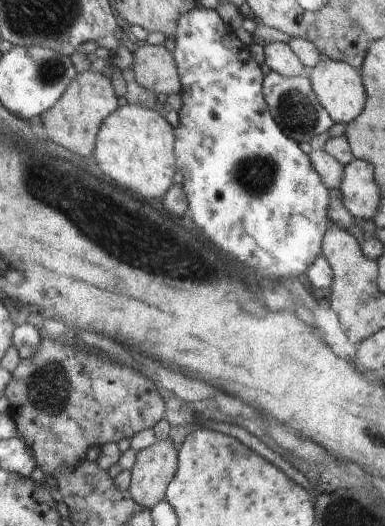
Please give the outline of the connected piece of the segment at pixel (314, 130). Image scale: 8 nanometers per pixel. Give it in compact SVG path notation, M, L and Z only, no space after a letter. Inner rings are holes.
M271 72L264 76L262 83L263 97L269 111L279 126L279 129L297 143L309 142L315 135L329 132L333 121L329 112L315 99L314 87L305 75L294 77L282 76L280 73Z

